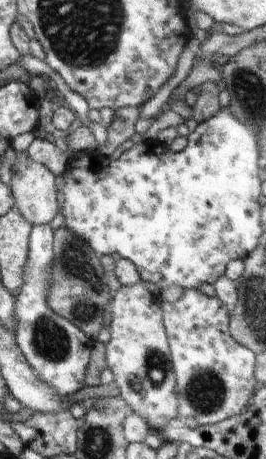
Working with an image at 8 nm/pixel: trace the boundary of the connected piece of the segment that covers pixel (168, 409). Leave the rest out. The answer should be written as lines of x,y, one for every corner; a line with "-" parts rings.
142,280
134,286
121,286
111,302
110,340
106,347
106,364
114,374
120,395
132,412
141,416
151,429
178,417
177,383
172,355
160,308

